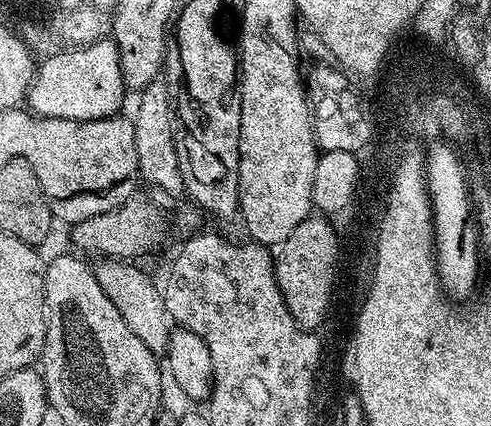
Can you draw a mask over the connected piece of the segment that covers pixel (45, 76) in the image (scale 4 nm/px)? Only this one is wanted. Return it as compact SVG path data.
M106 39L81 49L46 56L42 65L40 62L36 66L29 85L28 108L39 117L62 117L72 121L98 121L118 116L122 112L127 86L117 54L115 42Z

